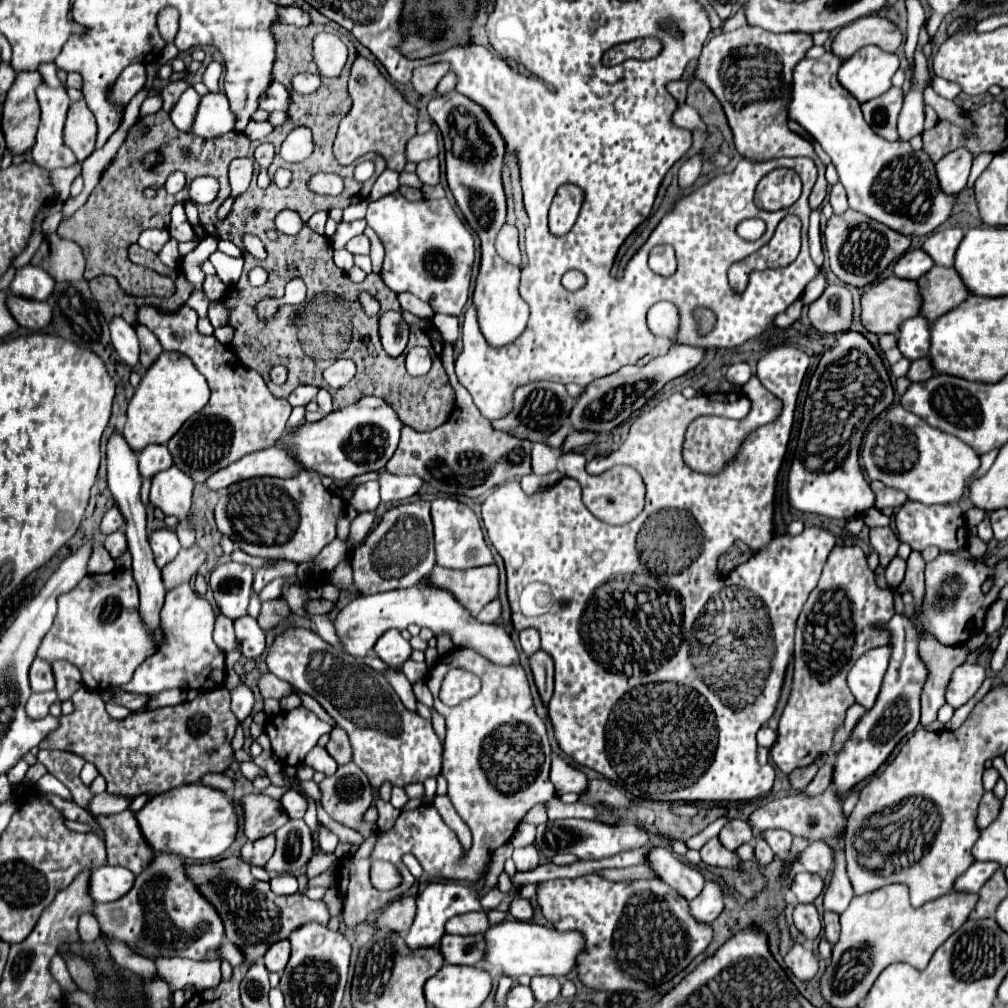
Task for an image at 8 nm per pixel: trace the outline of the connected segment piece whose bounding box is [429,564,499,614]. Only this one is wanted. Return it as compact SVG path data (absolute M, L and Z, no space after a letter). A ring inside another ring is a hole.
M495 564L469 570L445 570L435 566L429 580L435 586L453 590L453 594L457 594L457 598L461 598L475 614L499 594L499 570Z

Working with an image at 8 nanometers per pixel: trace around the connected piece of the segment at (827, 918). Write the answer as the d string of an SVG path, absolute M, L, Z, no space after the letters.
M825 912L823 914L823 930L825 930L825 938L829 940L829 944L835 944L839 938L839 914Z

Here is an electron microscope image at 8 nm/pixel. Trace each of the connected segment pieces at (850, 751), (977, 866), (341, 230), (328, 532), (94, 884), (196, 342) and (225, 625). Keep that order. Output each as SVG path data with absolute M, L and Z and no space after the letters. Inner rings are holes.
M893 616L879 628L887 630L891 634L891 640L893 636L905 638L905 656L899 666L897 680L885 678L875 706L869 712L865 712L865 716L855 726L851 740L845 742L841 754L837 754L835 758L833 786L837 788L839 794L849 792L857 782L871 776L887 760L895 744L919 726L919 694L921 694L921 682L925 682L925 666L917 662L917 626L913 626L913 618Z
M973 862L957 880L955 880L955 890L957 892L969 892L969 894L977 894L977 890L981 890L981 886L991 878L993 870L997 870L999 866L995 862Z
M355 220L355 222L341 222L339 226L337 226L337 232L333 234L333 238L331 238L331 242L333 242L333 246L335 248L343 248L353 236L359 236L359 234L363 234L363 230L365 230L365 226L367 226L367 222L365 220Z
M301 470L293 478L261 476L221 490L215 506L215 522L219 532L231 538L245 554L285 558L301 564L311 562L335 538L335 522L343 508L345 502L323 488L317 474Z
M101 866L89 880L89 896L95 902L113 902L125 896L133 886L133 872L123 866Z
M141 306L141 310L139 310L139 322L143 326L147 326L159 338L163 350L181 352L187 358L191 358L191 362L207 378L207 384L211 388L211 398L209 398L207 406L203 410L199 410L197 414L193 414L185 422L185 426L181 426L181 430L167 444L169 452L173 456L173 464L179 470L183 470L187 476L191 476L195 482L205 482L205 478L209 478L209 474L237 462L245 454L275 446L281 432L285 432L285 424L291 414L291 404L285 398L275 398L269 392L265 380L255 370L241 366L241 360L233 354L231 346L217 342L215 336L201 336L197 332L197 320L199 320L197 312L189 306L183 306L177 314L161 314L161 312L153 310L153 306Z
M223 614L217 616L215 620L215 632L213 632L215 644L223 650L223 652L231 652L237 648L237 638L235 638L235 630L233 630L233 622L229 618L225 618Z

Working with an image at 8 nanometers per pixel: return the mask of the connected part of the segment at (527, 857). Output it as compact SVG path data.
M525 846L525 848L517 848L513 852L513 862L517 872L529 872L533 868L539 866L539 852L535 846Z

